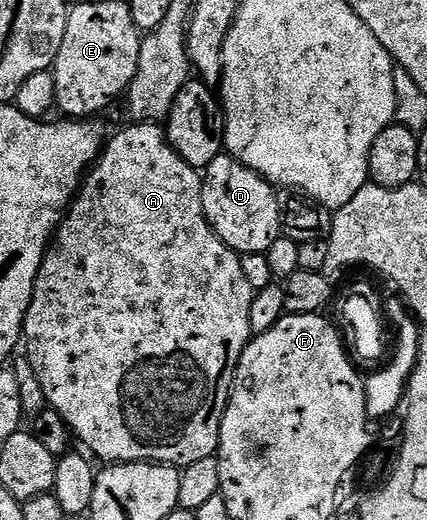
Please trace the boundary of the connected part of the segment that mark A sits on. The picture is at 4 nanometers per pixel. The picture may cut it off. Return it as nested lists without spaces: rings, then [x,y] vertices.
[[[131,123],[126,126],[115,138],[108,140],[99,160],[95,162],[93,168],[86,174],[85,180],[71,206],[67,210],[49,248],[47,256],[43,259],[43,270],[39,272],[39,277],[35,281],[35,294],[31,300],[31,306],[27,312],[27,318],[23,324],[22,340],[27,341],[27,353],[31,356],[29,361],[30,368],[35,369],[40,381],[44,387],[44,393],[47,396],[47,404],[52,410],[55,410],[63,418],[64,422],[73,430],[74,436],[79,437],[103,460],[103,463],[126,463],[129,461],[150,461],[160,465],[173,465],[176,467],[188,467],[206,457],[214,457],[219,452],[219,436],[221,435],[221,423],[227,410],[227,403],[231,399],[231,388],[235,382],[235,372],[239,366],[241,355],[245,347],[252,339],[251,324],[249,323],[249,311],[253,307],[253,299],[257,290],[249,285],[243,270],[243,258],[235,250],[230,249],[228,245],[215,232],[215,228],[209,223],[205,215],[203,206],[203,182],[200,170],[194,169],[181,155],[177,153],[167,138],[167,130],[159,123]]]

